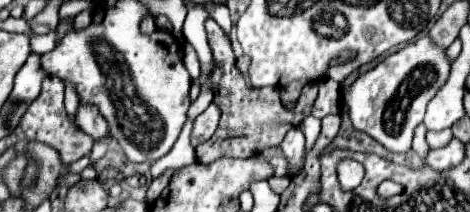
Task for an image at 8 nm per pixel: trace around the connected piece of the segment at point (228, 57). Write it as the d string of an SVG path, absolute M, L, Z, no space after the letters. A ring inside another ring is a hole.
M206 22L206 34L208 34L208 44L210 44L210 50L214 56L214 70L212 70L212 78L210 78L212 92L214 92L212 102L220 108L220 122L218 122L216 134L196 148L196 160L200 164L210 164L224 156L250 158L254 154L260 154L264 148L276 148L284 140L286 132L292 126L298 126L302 122L302 118L306 118L310 114L310 108L318 94L318 84L314 82L314 84L304 86L296 108L286 110L284 104L280 102L278 88L250 90L244 76L236 68L230 40L216 22Z

